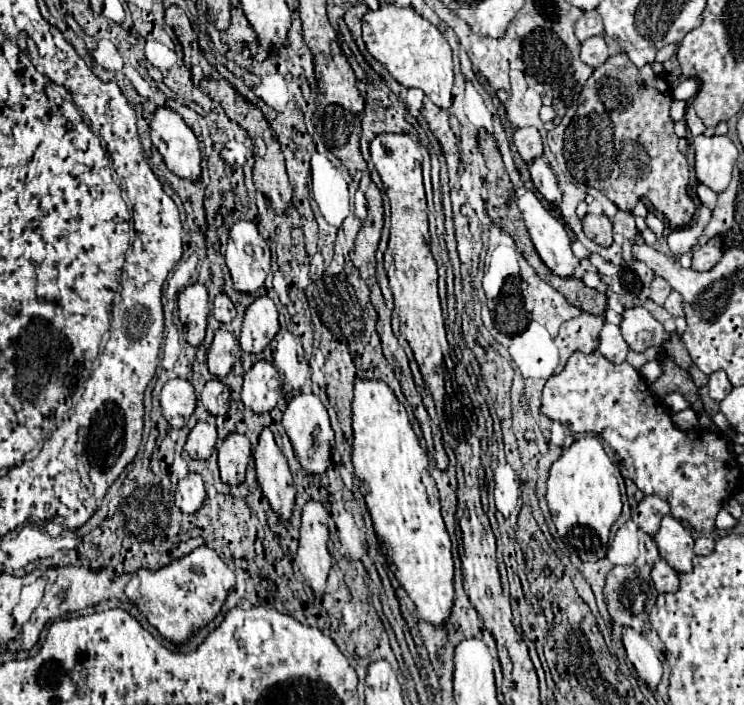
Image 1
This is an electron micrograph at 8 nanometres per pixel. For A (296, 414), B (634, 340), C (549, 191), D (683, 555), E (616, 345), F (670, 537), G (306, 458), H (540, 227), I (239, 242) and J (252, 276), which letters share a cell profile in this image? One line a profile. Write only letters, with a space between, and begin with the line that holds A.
A G
B
C
D F
E
H
I J

